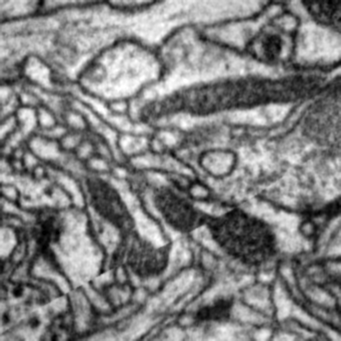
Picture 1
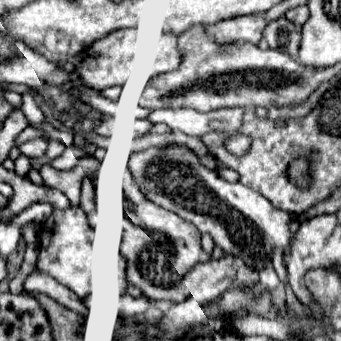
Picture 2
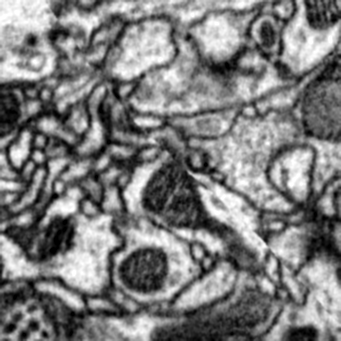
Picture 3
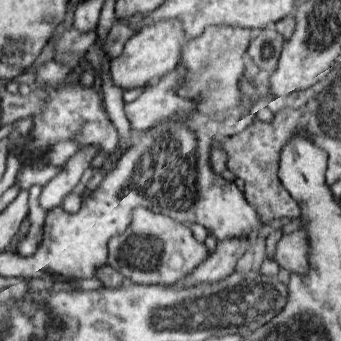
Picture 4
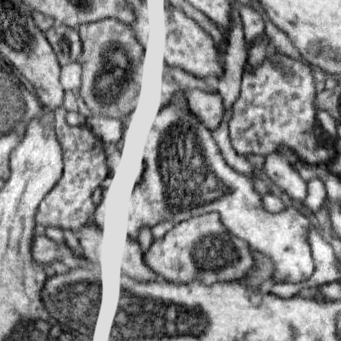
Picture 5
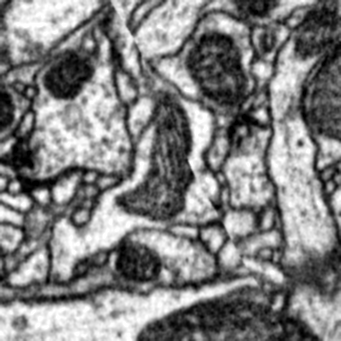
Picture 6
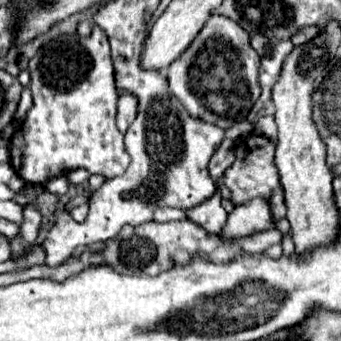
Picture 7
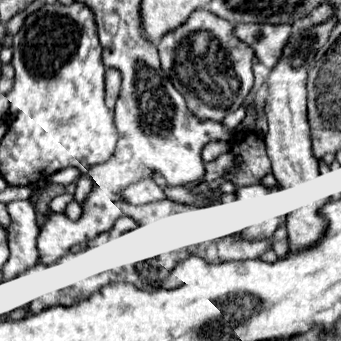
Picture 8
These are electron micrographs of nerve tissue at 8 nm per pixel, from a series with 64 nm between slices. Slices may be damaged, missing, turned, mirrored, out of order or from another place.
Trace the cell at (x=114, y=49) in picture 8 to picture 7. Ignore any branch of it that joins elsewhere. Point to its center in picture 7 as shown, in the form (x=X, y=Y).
(x=169, y=152)

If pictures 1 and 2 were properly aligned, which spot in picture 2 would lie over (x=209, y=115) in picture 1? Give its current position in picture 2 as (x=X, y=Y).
(x=229, y=98)

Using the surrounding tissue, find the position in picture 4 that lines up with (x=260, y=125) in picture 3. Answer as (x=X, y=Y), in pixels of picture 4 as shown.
(x=272, y=126)

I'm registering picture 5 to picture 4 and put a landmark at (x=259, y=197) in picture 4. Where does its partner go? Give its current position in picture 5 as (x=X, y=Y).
(x=76, y=201)

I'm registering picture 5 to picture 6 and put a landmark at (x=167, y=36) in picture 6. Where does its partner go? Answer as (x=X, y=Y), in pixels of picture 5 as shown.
(x=176, y=45)

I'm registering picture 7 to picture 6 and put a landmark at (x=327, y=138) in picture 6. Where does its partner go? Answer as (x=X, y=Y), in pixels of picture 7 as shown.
(x=334, y=141)

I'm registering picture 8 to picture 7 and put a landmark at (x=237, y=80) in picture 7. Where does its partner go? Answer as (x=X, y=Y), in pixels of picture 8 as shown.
(x=227, y=72)

